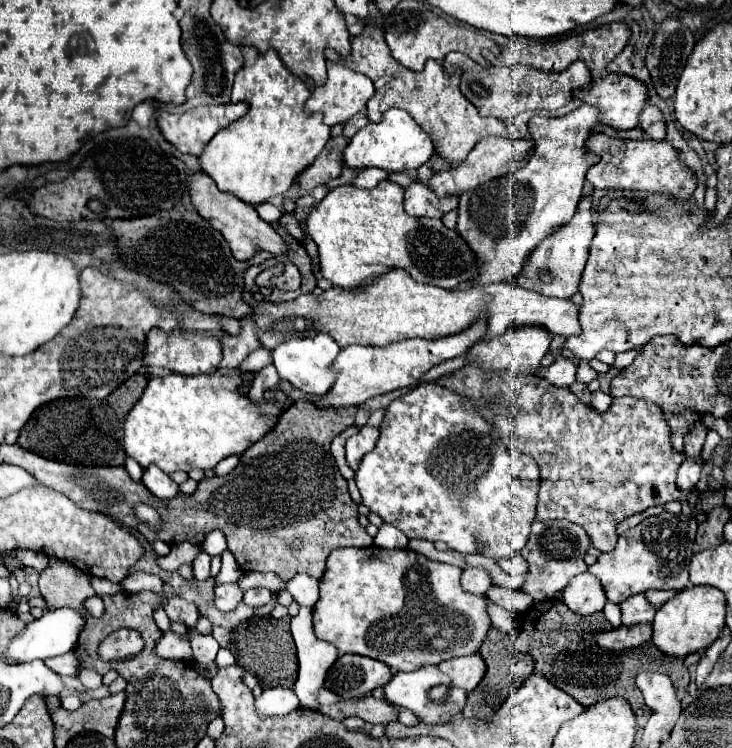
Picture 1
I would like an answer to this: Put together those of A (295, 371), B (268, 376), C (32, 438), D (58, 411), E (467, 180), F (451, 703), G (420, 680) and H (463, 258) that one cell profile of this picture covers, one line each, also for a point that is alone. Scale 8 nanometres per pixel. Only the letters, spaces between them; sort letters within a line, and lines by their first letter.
A
B
C D
E
F G
H

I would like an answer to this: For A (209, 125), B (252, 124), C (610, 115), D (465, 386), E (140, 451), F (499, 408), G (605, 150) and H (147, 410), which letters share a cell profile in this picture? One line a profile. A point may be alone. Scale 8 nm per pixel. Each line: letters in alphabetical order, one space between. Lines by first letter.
A
B
C
D F
E H
G

